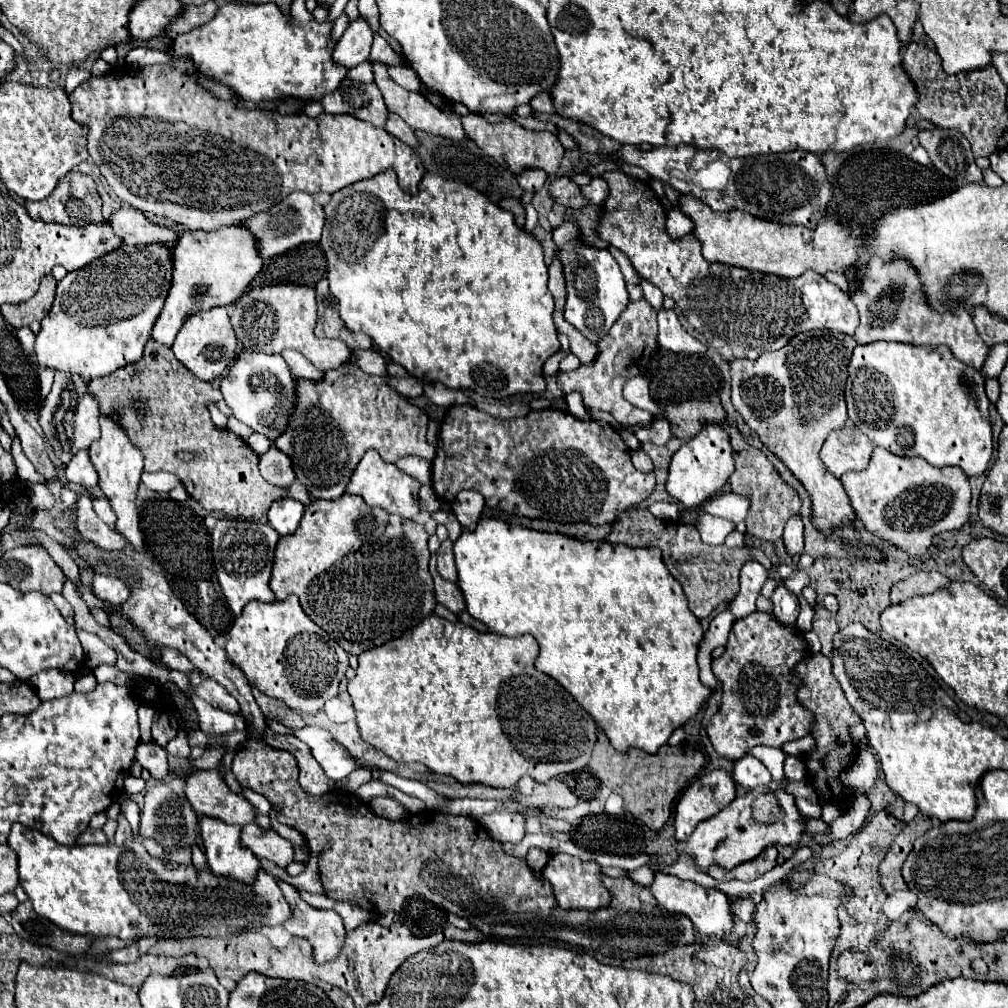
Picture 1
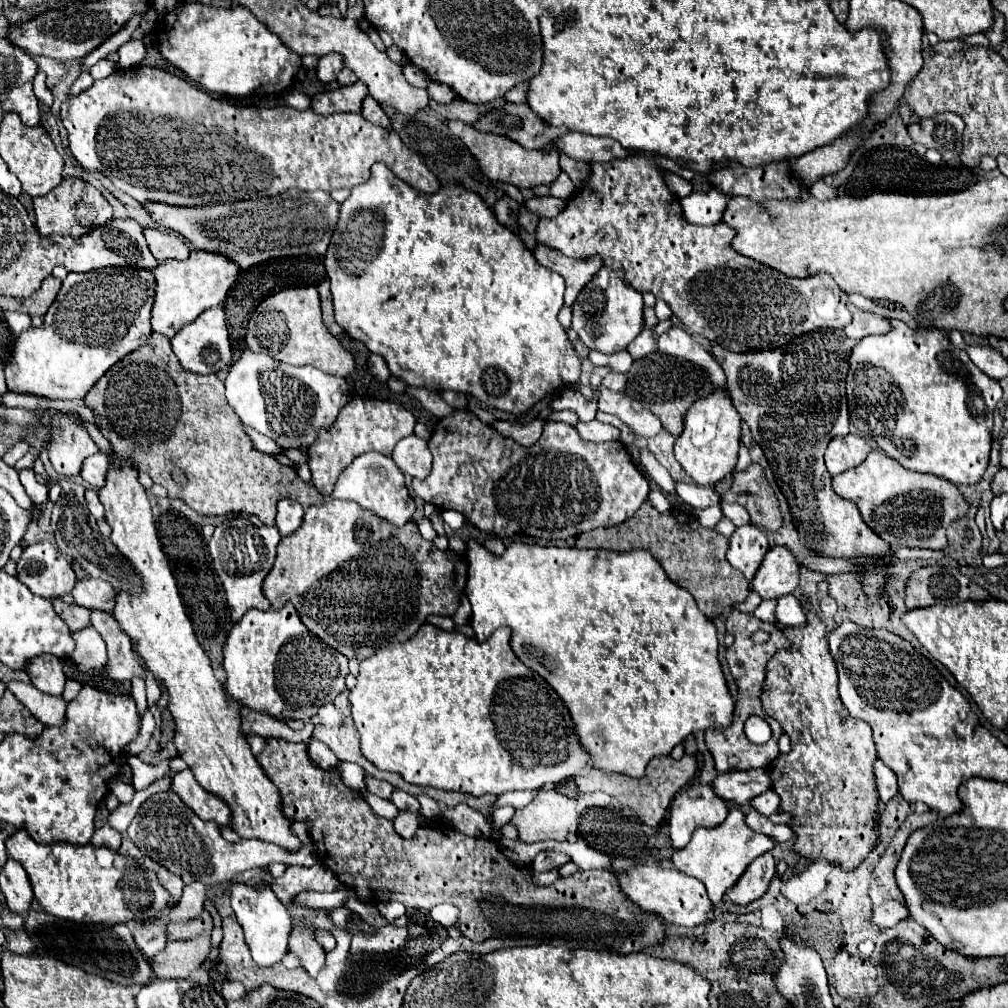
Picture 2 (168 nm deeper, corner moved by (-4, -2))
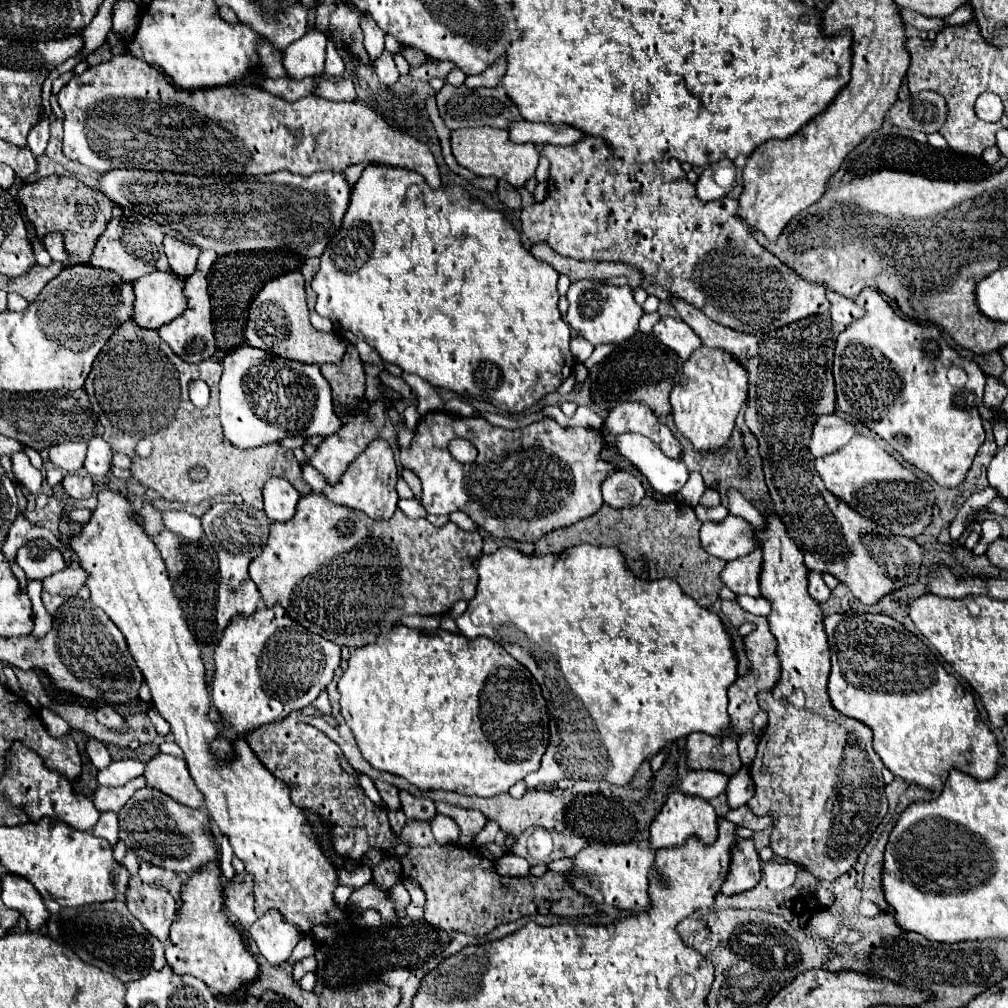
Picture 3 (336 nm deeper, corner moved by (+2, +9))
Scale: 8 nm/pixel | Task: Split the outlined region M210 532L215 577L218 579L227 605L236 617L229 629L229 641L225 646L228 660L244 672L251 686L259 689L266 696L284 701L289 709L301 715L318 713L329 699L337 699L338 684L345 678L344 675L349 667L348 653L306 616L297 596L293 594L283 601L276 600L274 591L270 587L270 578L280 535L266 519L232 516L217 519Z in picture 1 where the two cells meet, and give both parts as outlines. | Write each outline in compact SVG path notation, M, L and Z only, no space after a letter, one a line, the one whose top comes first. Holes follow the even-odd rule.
M220 517L210 532L215 577L218 579L223 597L226 598L232 614L235 617L242 614L244 606L252 600L265 603L276 600L274 591L270 587L270 578L280 535L266 519Z
M294 594L283 601L274 600L271 603L250 601L231 624L228 635L229 641L225 646L228 660L244 672L251 686L266 696L284 701L289 709L301 715L318 713L329 699L337 699L338 684L345 678L349 667L348 653L306 616L300 600Z

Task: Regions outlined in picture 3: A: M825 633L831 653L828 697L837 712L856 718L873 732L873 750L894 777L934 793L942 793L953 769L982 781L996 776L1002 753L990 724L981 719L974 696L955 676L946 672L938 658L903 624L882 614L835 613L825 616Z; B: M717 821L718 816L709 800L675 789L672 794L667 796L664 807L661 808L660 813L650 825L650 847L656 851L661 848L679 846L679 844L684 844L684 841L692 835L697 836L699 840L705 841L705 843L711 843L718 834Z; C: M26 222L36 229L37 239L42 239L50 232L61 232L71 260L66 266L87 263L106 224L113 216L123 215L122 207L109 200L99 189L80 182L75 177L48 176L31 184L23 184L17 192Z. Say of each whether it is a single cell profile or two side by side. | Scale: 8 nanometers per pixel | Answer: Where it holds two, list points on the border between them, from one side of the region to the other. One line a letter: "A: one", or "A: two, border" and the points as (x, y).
A: one
B: one
C: one

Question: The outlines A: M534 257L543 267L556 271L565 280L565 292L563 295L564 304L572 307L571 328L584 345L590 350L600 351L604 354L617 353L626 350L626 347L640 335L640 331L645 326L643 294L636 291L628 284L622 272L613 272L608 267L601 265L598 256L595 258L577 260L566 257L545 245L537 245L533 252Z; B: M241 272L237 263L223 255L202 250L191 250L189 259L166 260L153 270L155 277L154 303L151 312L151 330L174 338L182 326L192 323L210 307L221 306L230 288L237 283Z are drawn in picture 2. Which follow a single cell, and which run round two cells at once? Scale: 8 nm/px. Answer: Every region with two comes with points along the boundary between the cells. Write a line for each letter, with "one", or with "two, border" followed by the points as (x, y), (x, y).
A: two, border (600, 264), (594, 277), (579, 292), (571, 305)
B: one

